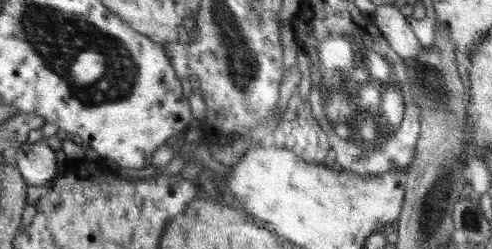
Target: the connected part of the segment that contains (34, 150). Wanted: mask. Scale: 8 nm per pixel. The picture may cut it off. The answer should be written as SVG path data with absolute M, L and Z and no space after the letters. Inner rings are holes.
M46 141L19 146L16 163L27 187L50 184L57 168L55 151Z

